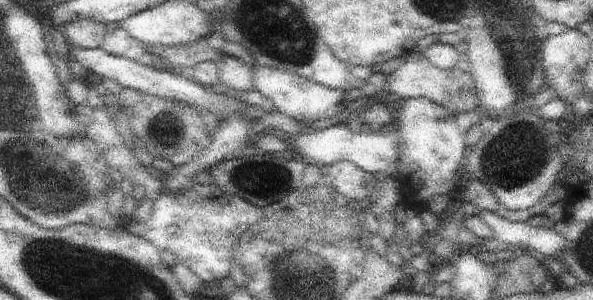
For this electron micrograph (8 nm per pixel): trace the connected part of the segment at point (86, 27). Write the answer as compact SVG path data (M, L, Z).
M75 17L62 28L70 46L100 48L105 40L106 24L92 18Z

